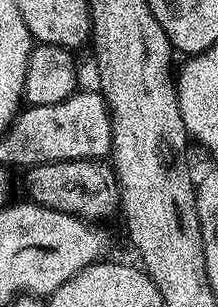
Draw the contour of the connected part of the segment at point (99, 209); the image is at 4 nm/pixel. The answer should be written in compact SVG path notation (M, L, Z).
M108 160L60 161L46 165L30 165L24 170L25 193L28 200L48 209L75 213L82 221L100 222L104 213L117 213L121 204L121 191L117 187L117 176Z

